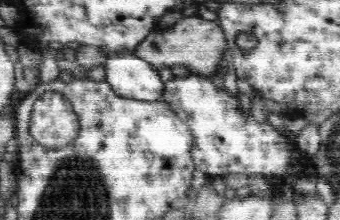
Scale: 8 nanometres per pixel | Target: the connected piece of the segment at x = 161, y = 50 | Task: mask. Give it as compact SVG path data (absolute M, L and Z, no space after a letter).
M188 16L173 27L153 30L132 52L147 61L153 68L170 68L184 65L190 75L212 77L226 53L226 38L217 21L205 20L198 16Z

